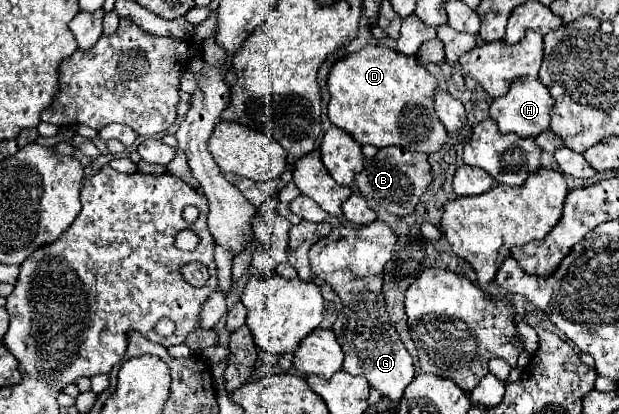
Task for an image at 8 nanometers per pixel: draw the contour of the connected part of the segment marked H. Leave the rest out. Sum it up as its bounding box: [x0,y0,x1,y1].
[490,78,554,138]

